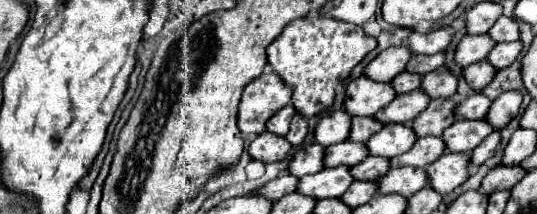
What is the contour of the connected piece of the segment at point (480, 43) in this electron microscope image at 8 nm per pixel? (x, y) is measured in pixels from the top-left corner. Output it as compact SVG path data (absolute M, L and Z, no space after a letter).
M484 33L484 35L466 35L458 49L456 49L456 63L460 63L462 67L468 67L476 61L482 61L488 57L488 53L492 51L496 43Z

